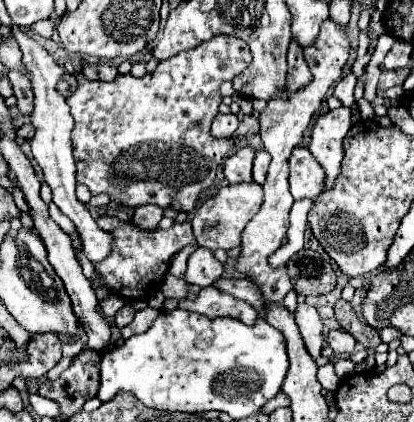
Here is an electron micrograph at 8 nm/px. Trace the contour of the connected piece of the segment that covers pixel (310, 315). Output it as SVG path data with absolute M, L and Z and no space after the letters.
M307 302L297 304L295 322L297 322L299 330L301 330L301 336L305 340L307 352L313 358L319 358L321 350L323 350L323 332L321 332L323 330L323 322L321 322L315 306L311 306Z

